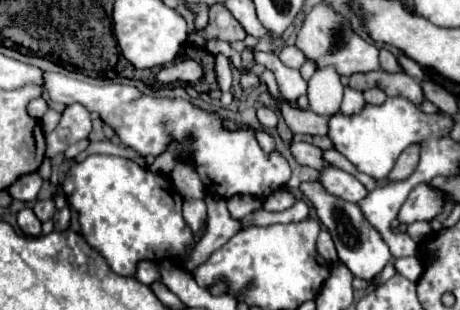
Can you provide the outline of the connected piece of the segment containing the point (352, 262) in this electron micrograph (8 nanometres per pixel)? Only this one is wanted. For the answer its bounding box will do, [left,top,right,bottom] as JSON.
[300,182,392,280]

